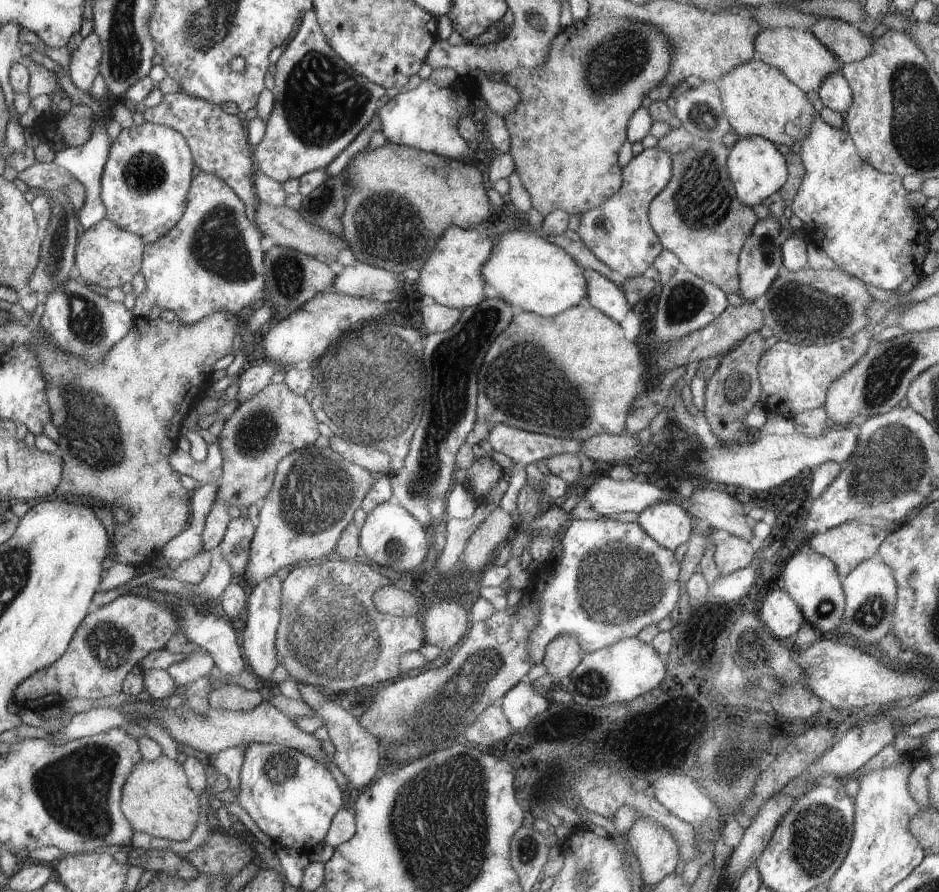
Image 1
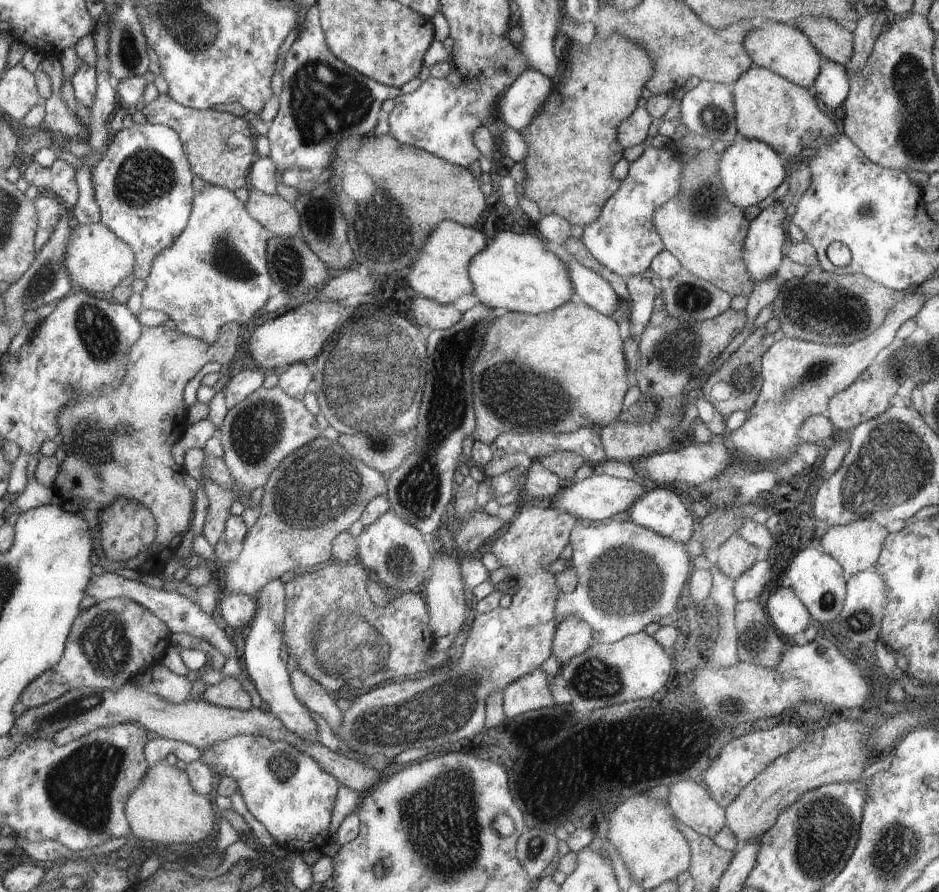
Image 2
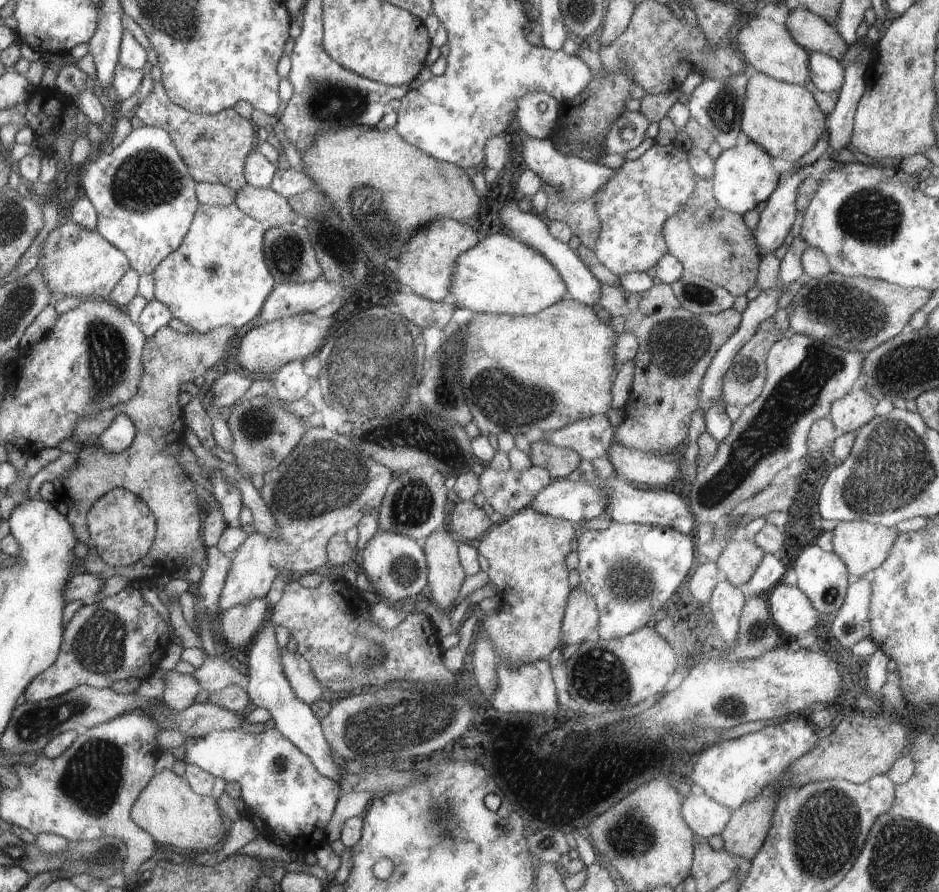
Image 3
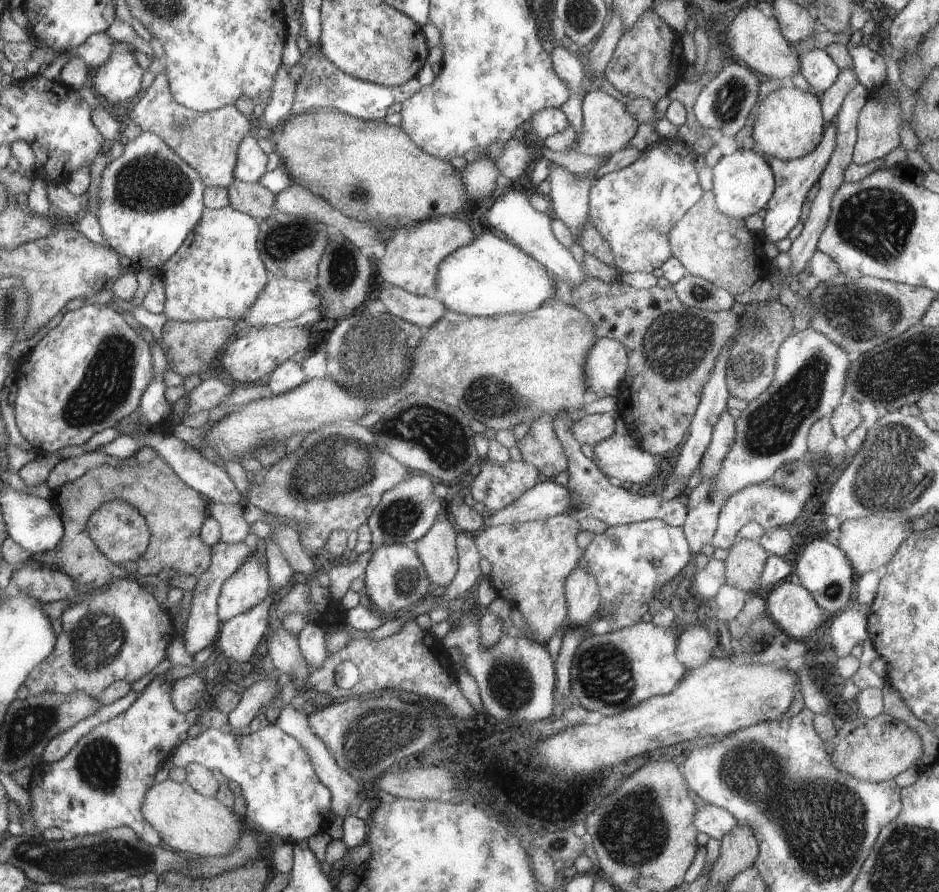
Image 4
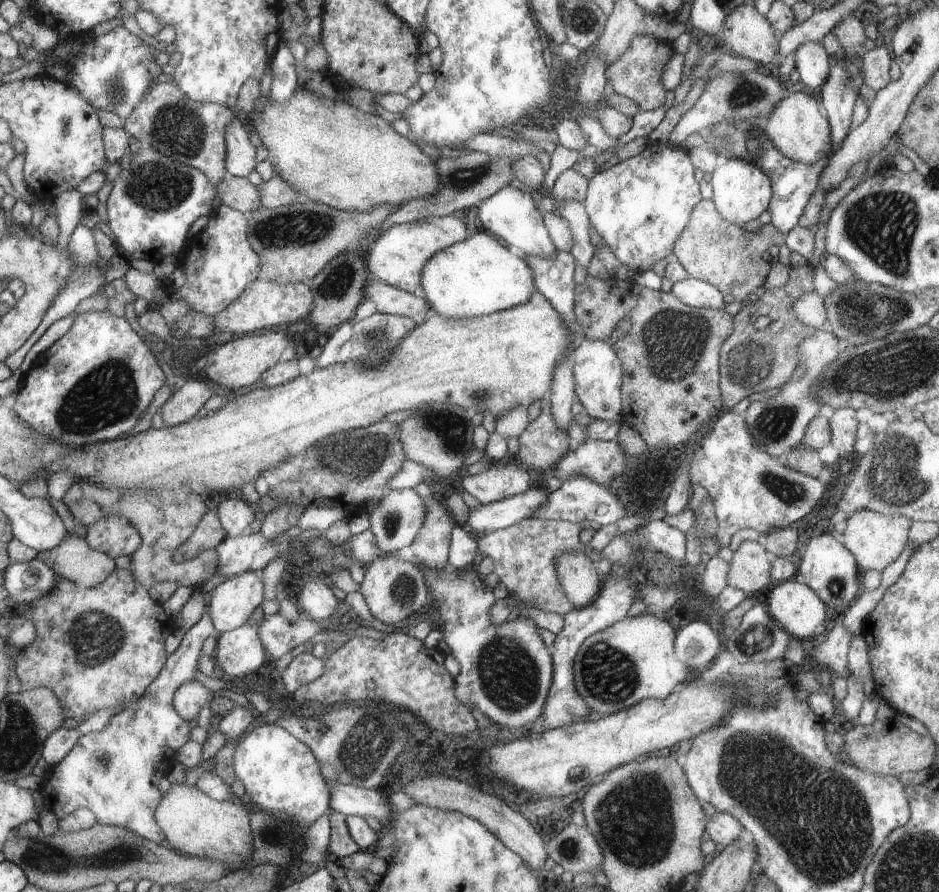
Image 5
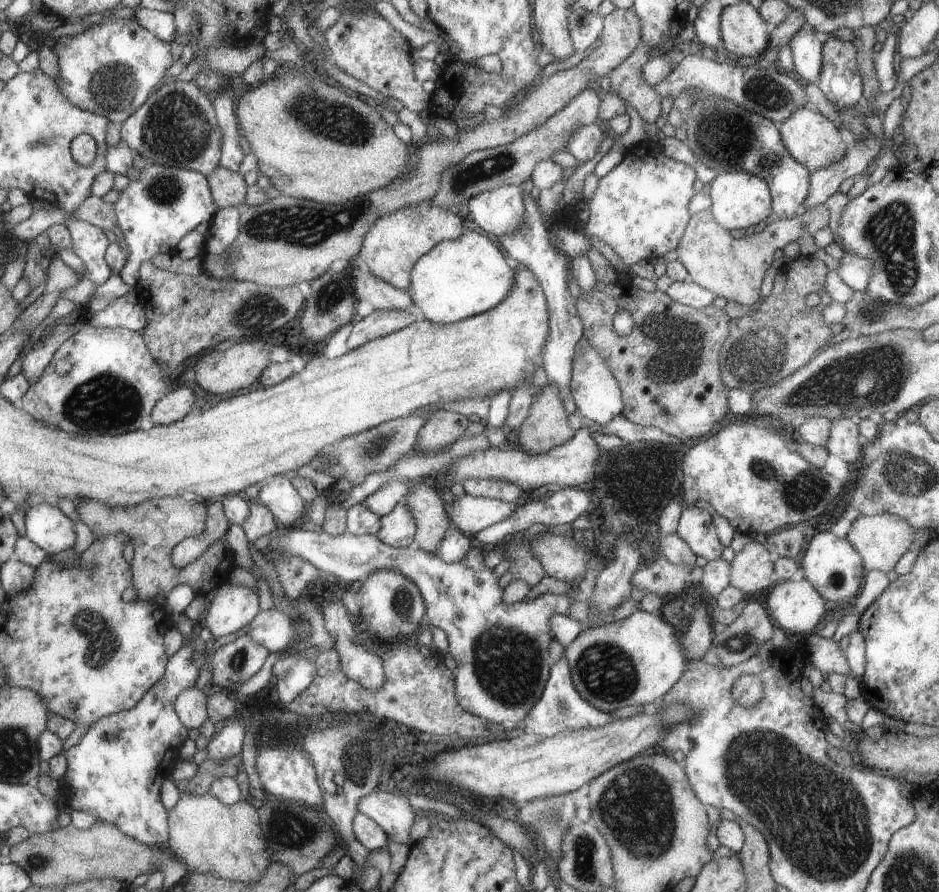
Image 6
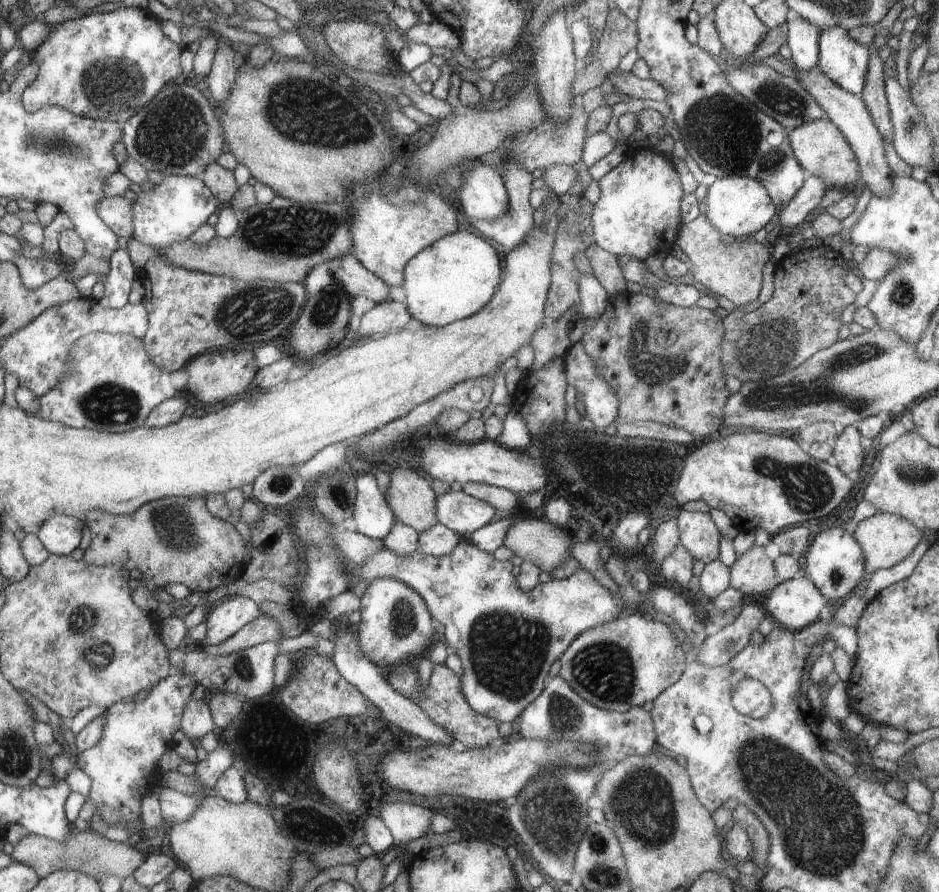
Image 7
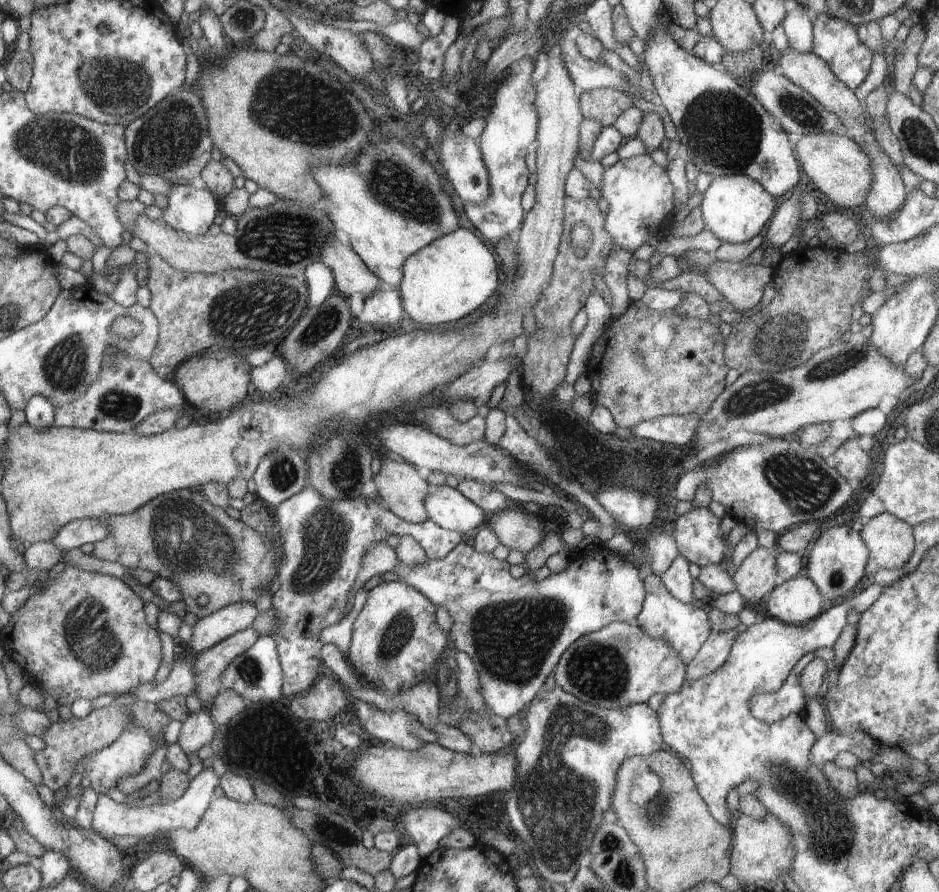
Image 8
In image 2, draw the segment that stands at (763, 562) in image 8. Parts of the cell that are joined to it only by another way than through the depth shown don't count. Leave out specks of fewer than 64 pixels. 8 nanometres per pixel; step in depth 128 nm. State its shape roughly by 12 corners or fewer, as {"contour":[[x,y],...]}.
{"contour":[[735,534],[720,545],[717,568],[736,580],[756,562],[756,547]]}

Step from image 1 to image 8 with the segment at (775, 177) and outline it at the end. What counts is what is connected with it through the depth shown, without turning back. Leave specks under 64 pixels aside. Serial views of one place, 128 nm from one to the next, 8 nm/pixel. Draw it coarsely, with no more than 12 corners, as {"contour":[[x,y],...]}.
{"contour":[[745,175],[716,177],[699,206],[722,243],[762,234],[777,210]]}

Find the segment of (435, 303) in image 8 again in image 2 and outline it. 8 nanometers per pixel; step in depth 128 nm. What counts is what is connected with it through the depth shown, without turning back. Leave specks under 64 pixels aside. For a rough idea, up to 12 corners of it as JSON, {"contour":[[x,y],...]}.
{"contour":[[509,230],[474,256],[476,303],[538,315],[570,302],[564,262]]}

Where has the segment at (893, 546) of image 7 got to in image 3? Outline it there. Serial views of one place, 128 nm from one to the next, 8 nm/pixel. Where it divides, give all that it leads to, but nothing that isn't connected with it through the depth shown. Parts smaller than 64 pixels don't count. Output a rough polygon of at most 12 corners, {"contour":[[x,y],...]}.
{"contour":[[838,522],[834,552],[852,581],[889,559],[898,530]]}

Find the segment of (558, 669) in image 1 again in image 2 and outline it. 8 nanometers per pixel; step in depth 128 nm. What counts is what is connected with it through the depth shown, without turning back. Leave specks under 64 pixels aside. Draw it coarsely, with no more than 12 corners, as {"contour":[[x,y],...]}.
{"contour":[[578,617],[557,624],[553,655],[561,666],[593,644]]}

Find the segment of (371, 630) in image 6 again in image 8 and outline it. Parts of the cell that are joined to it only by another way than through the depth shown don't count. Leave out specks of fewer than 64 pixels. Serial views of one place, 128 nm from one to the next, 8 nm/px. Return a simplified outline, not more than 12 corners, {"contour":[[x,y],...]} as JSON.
{"contour":[[370,590],[345,656],[394,696],[436,674],[450,644],[424,593]]}

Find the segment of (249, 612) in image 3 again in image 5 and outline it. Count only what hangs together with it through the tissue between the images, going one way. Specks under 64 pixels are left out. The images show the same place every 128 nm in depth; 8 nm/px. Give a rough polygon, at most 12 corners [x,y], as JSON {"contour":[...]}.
{"contour":[[258,622],[217,635],[215,664],[230,680],[266,660]]}

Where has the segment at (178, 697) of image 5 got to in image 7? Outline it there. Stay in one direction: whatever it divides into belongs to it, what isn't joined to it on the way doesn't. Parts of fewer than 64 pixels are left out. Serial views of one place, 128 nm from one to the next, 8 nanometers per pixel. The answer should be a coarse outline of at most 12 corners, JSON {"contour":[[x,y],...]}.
{"contour":[[190,698],[181,730],[195,743],[217,732],[205,699]]}

